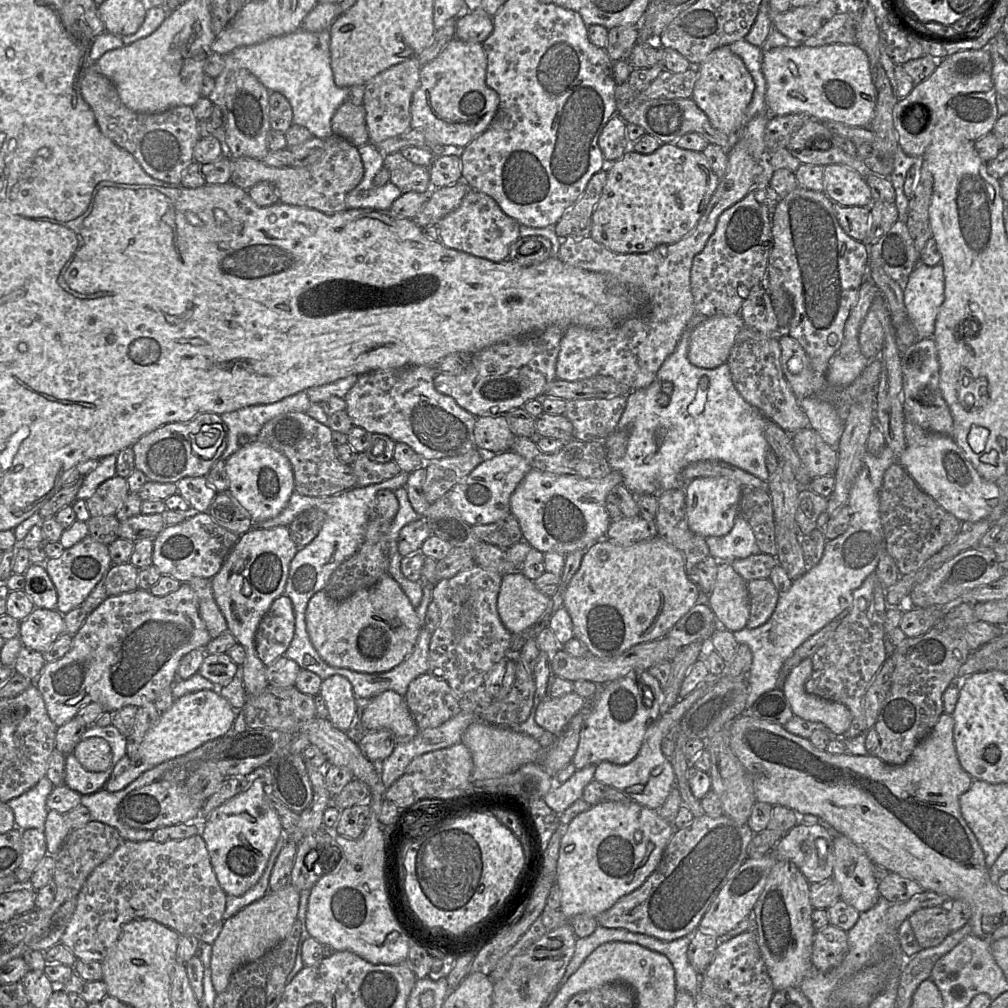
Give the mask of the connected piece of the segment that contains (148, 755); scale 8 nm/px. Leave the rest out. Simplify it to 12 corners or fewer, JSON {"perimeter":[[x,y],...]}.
{"perimeter":[[218,691],[175,699],[148,730],[117,792],[156,765],[228,734]]}

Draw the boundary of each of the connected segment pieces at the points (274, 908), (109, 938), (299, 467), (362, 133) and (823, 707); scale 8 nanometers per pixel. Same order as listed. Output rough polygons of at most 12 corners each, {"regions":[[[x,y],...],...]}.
{"regions":[[[291,884],[224,921],[212,944],[212,983],[288,935],[300,892]],[[199,833],[124,840],[60,943],[101,962],[131,920],[199,937],[226,896]],[[304,412],[255,439],[288,459],[294,491],[331,496],[356,486],[332,430]],[[343,102],[333,134],[355,145],[369,142],[363,105]],[[812,659],[788,674],[781,689],[794,715],[839,736],[852,716],[838,702],[810,694]]]}

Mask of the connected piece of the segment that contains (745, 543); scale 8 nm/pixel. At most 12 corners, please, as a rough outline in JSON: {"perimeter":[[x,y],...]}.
{"perimeter":[[737,515],[728,534],[705,539],[710,555],[731,563],[761,552]]}

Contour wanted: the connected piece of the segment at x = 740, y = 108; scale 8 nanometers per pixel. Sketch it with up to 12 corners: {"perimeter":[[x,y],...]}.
{"perimeter":[[729,45],[698,66],[692,99],[736,136],[755,89]]}

